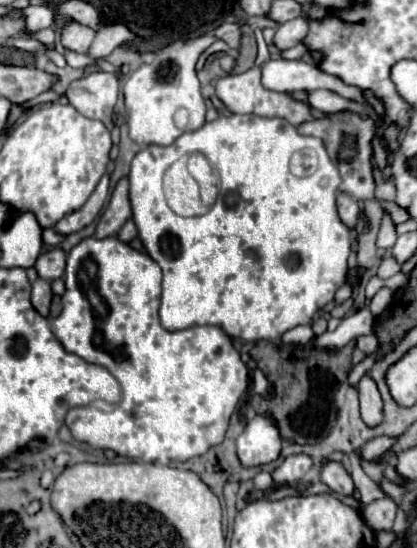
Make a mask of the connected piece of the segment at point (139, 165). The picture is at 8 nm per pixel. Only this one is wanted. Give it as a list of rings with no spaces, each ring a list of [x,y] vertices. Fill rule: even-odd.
[[[221,115],[215,121],[205,123],[201,129],[191,131],[191,133],[183,133],[173,145],[169,147],[161,147],[161,145],[147,145],[145,149],[141,149],[133,161],[131,161],[131,169],[129,169],[129,199],[131,199],[131,207],[133,207],[133,221],[137,225],[138,238],[143,241],[147,253],[151,255],[151,259],[155,259],[159,263],[159,267],[163,269],[163,295],[161,295],[161,309],[159,309],[159,317],[161,317],[161,325],[167,331],[181,331],[181,329],[189,329],[189,327],[197,327],[197,325],[219,325],[227,335],[235,337],[235,339],[243,339],[243,341],[261,341],[261,339],[279,339],[285,331],[297,327],[297,325],[309,325],[313,315],[327,303],[333,301],[335,291],[347,281],[347,257],[351,253],[351,235],[349,235],[349,227],[339,219],[337,213],[337,205],[335,205],[335,195],[337,195],[337,187],[341,183],[341,175],[337,171],[337,167],[331,163],[325,145],[321,139],[315,137],[305,137],[297,133],[297,127],[287,123],[285,119],[279,117],[259,117],[259,115]],[[189,153],[203,153],[211,165],[219,171],[219,179],[221,179],[221,189],[219,189],[219,197],[213,203],[213,207],[199,217],[181,217],[177,215],[165,201],[163,195],[163,175],[169,169],[169,165],[173,165],[177,159],[181,159],[183,155]],[[291,163],[297,163],[297,173],[293,173],[289,167],[293,167]],[[251,249],[253,253],[247,255],[245,251]]]

